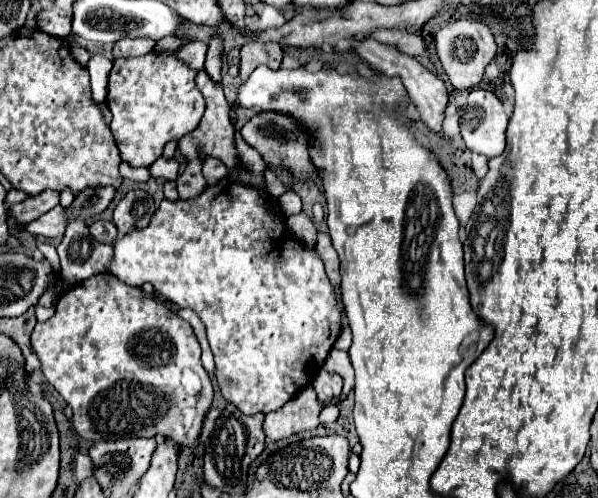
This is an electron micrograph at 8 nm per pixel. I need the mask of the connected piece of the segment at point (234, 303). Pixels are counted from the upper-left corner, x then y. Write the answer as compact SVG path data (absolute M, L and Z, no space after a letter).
M223 179L211 187L207 187L203 191L203 195L195 197L195 199L189 199L189 201L177 201L177 203L171 203L167 199L161 201L157 213L153 215L151 223L147 225L147 229L141 229L141 231L131 231L127 235L121 235L115 243L113 243L113 249L115 249L115 259L111 263L111 267L107 269L107 273L123 279L125 283L129 285L143 285L145 281L153 283L153 287L157 289L157 293L161 293L163 297L171 299L175 305L179 307L189 307L193 309L199 319L205 323L207 327L207 339L209 339L209 345L211 345L211 351L215 355L215 365L217 365L217 381L221 385L221 393L223 397L237 405L243 413L247 415L253 415L253 413L269 413L269 411L275 411L279 409L283 403L287 403L289 399L293 399L297 395L299 389L303 389L307 383L311 383L315 379L315 375L319 373L327 353L331 351L337 335L339 335L339 309L335 305L335 293L333 293L333 287L325 275L325 269L323 269L323 261L319 259L319 255L315 253L315 249L309 249L305 247L301 241L297 241L281 215L269 211L269 201L267 199L261 199L259 193L253 189L253 187L247 187L247 185L241 185L237 181L229 181L229 179Z

